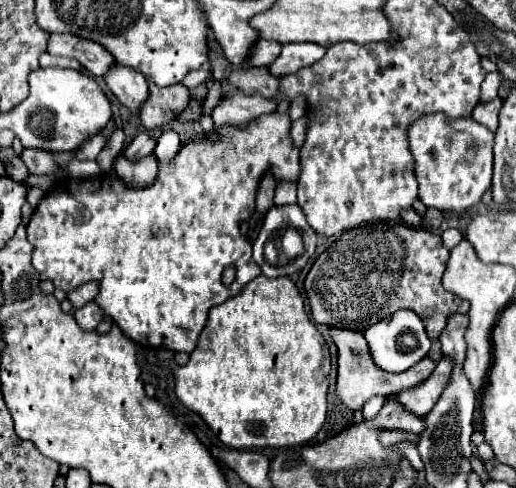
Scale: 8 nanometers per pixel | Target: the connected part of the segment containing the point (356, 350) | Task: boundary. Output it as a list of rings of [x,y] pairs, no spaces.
[[[330,329],[332,333],[332,339],[338,347],[338,383],[336,383],[336,395],[342,399],[342,403],[346,407],[350,407],[352,411],[356,409],[362,409],[362,405],[374,397],[374,395],[382,395],[382,397],[390,397],[392,393],[398,393],[402,389],[408,389],[408,387],[414,387],[418,383],[422,383],[430,371],[436,367],[436,363],[428,357],[424,357],[420,363],[416,363],[414,367],[410,367],[408,371],[404,373],[386,373],[386,371],[380,371],[374,363],[372,363],[372,357],[368,355],[368,347],[366,347],[366,339],[362,333],[358,331],[348,331],[348,329]]]

